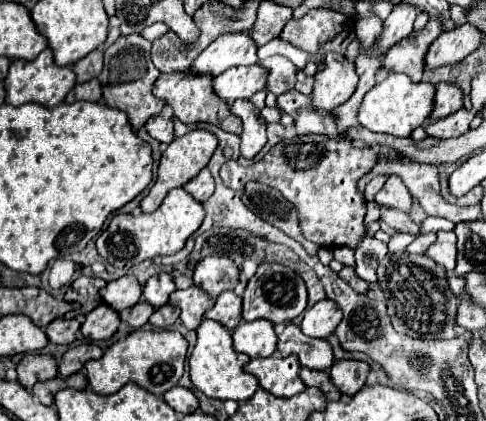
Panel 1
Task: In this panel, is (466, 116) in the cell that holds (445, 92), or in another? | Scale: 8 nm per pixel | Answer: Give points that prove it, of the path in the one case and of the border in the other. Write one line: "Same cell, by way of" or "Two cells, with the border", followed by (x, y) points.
Two cells, with the border (428, 121), (439, 121), (463, 108)

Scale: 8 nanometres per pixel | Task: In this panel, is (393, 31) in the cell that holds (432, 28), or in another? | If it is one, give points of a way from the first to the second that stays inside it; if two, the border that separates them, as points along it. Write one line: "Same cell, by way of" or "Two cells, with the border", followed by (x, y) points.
Two cells, with the border (383, 58), (385, 57), (385, 54), (394, 45), (396, 45), (396, 43), (402, 42), (403, 40), (410, 38), (410, 35), (413, 34)

